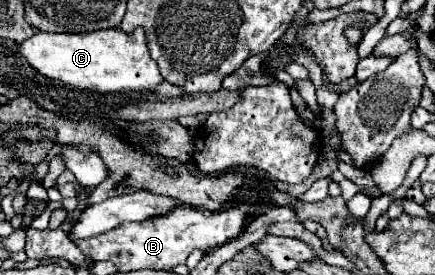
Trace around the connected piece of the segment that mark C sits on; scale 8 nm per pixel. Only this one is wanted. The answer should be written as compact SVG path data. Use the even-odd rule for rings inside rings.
M119 27L91 33L35 33L19 43L19 51L29 65L49 79L59 79L71 87L97 93L155 91L165 79L149 55L143 27L125 33Z

